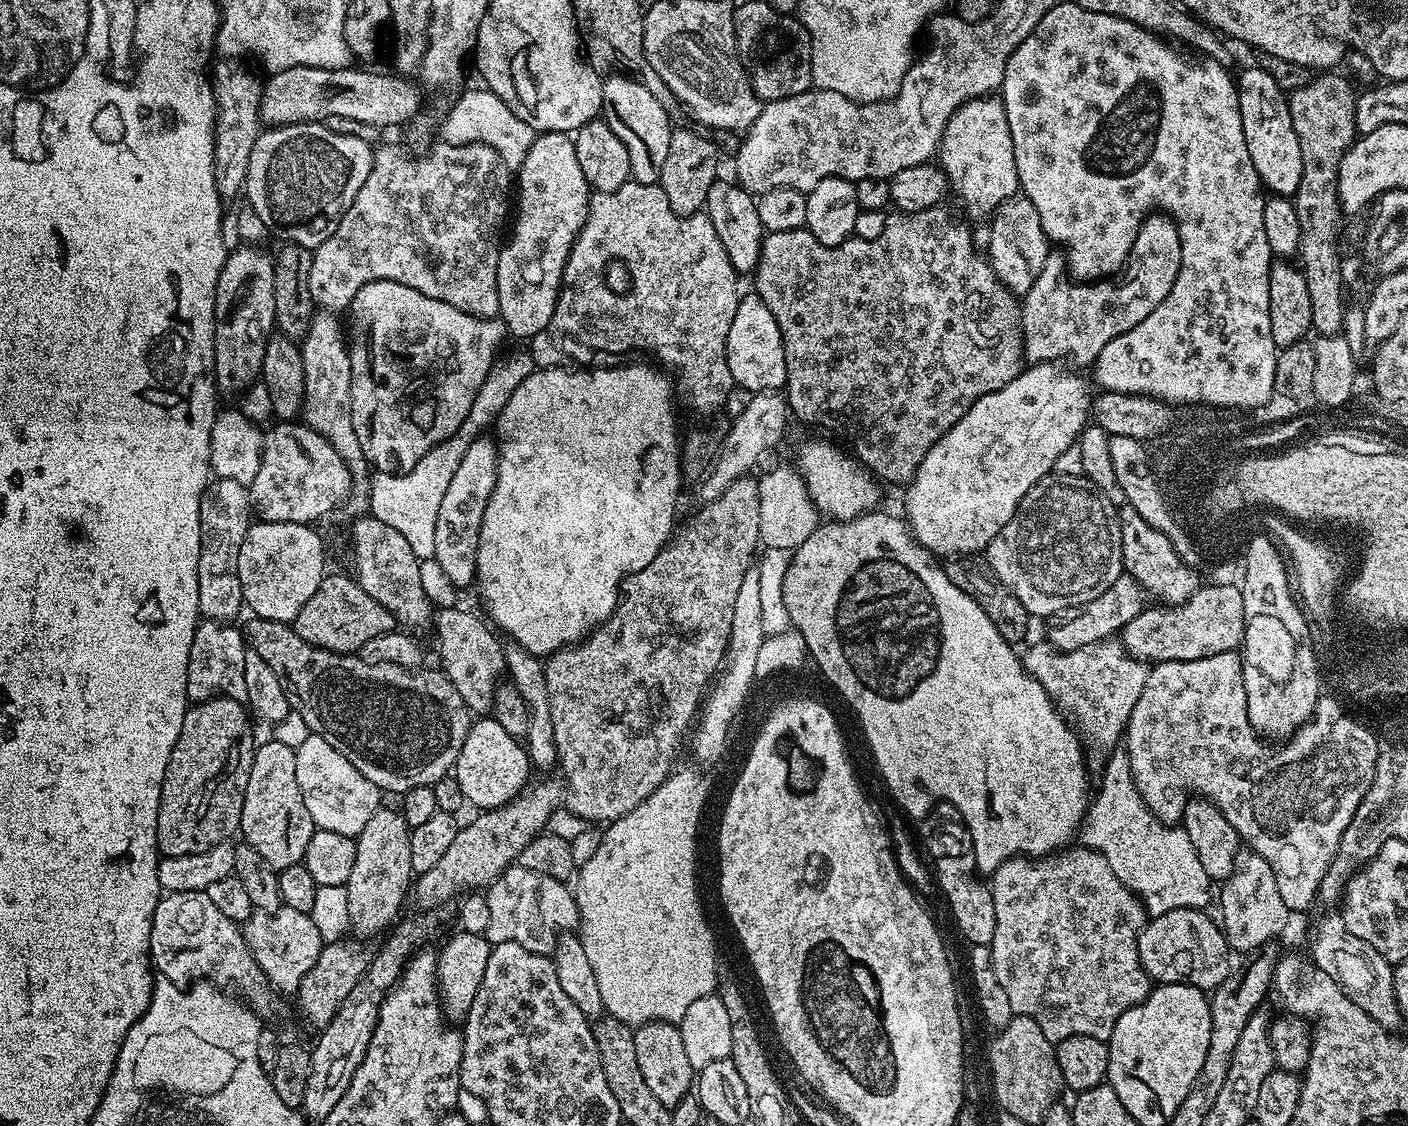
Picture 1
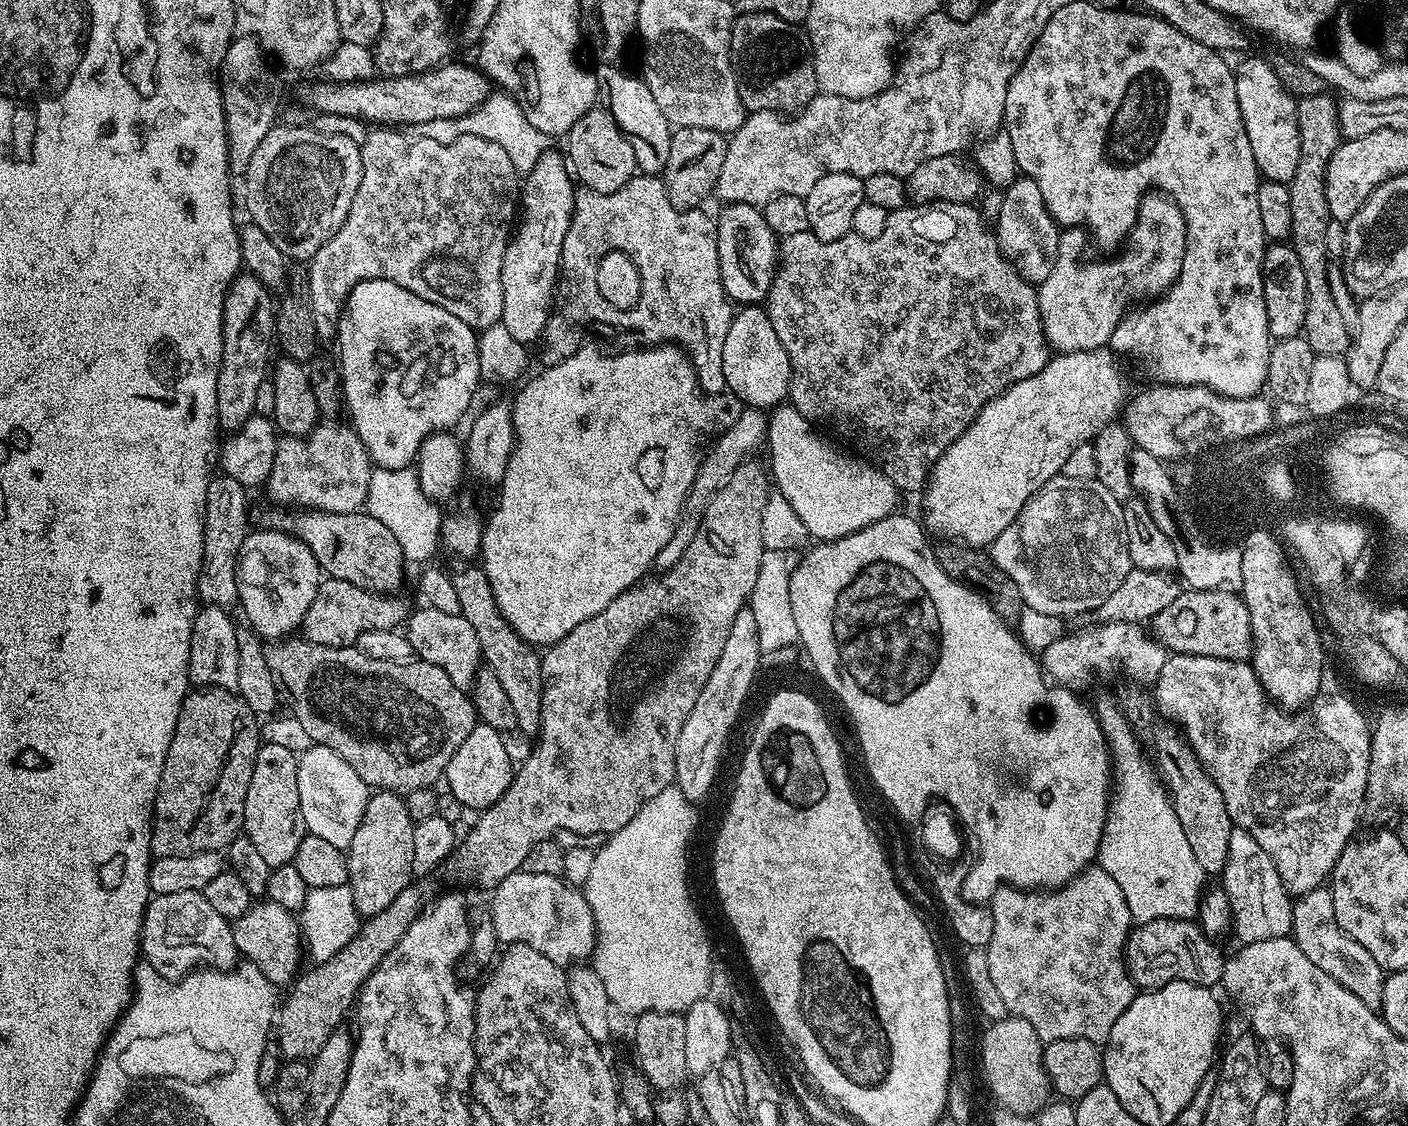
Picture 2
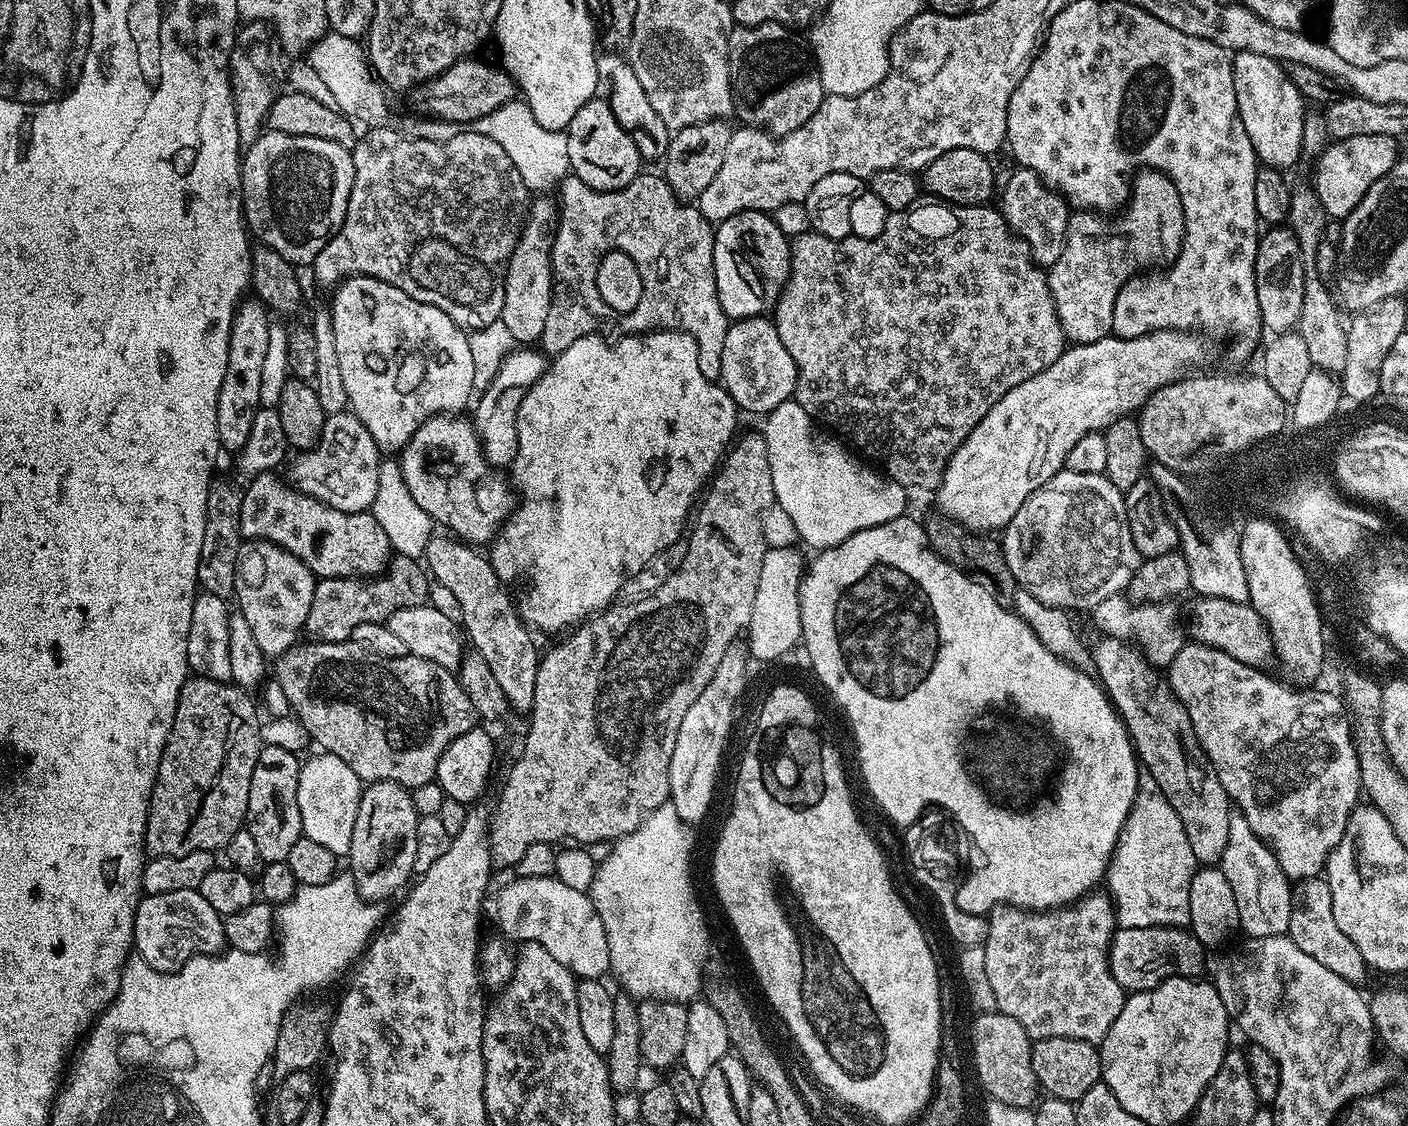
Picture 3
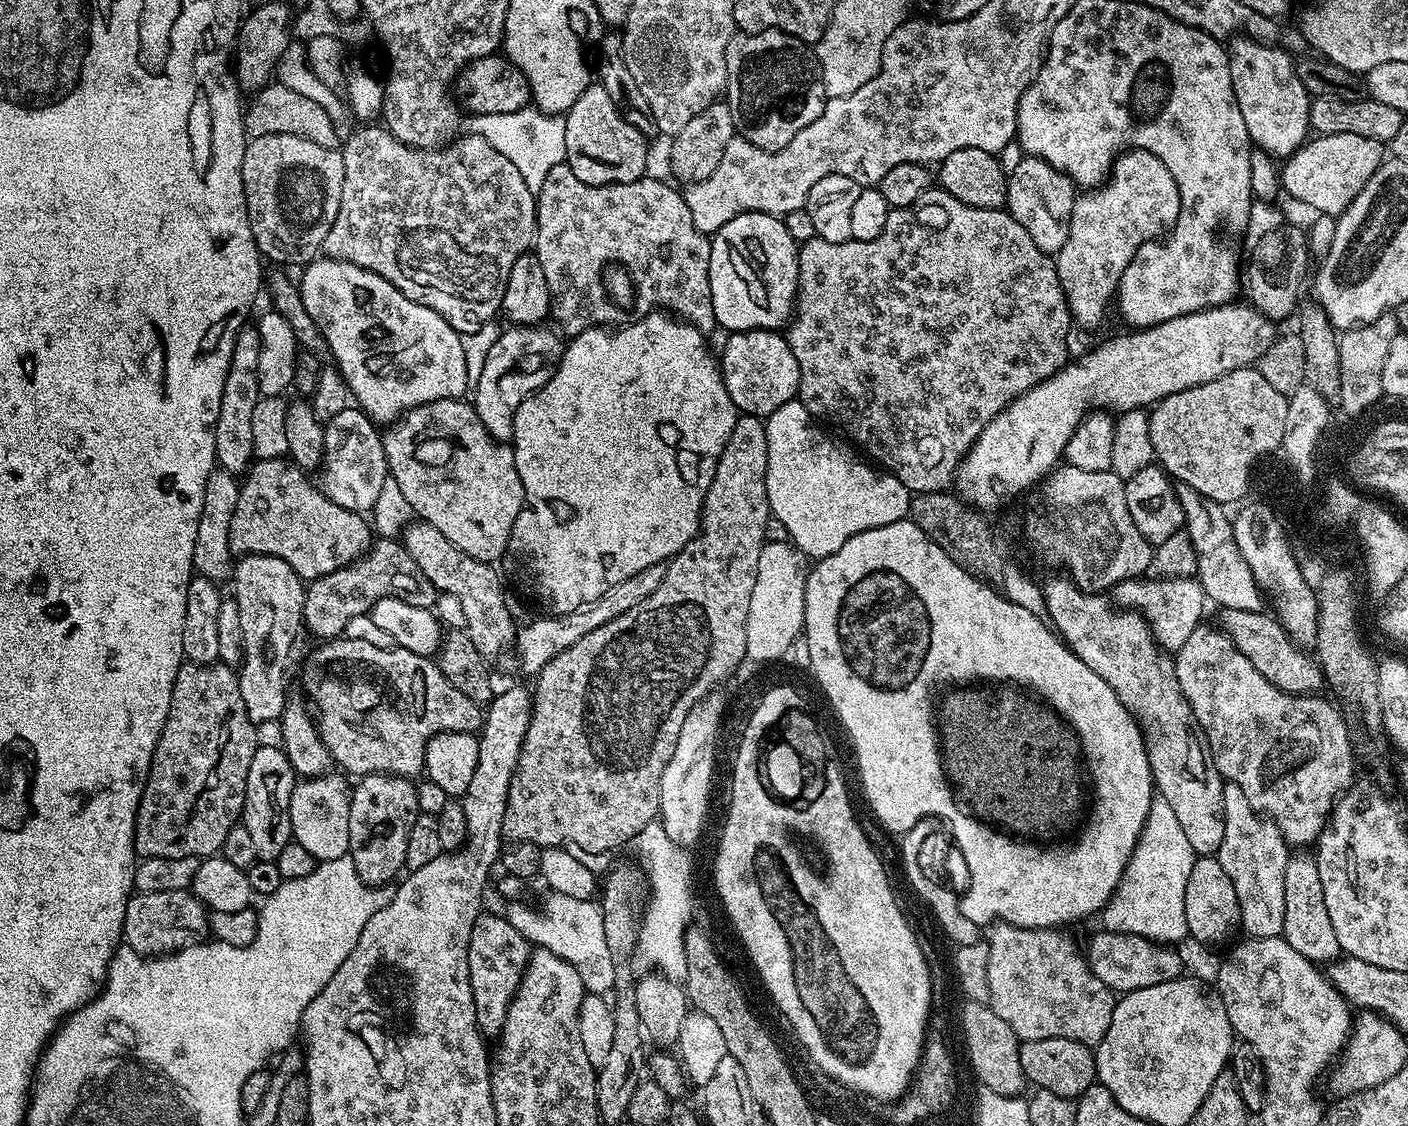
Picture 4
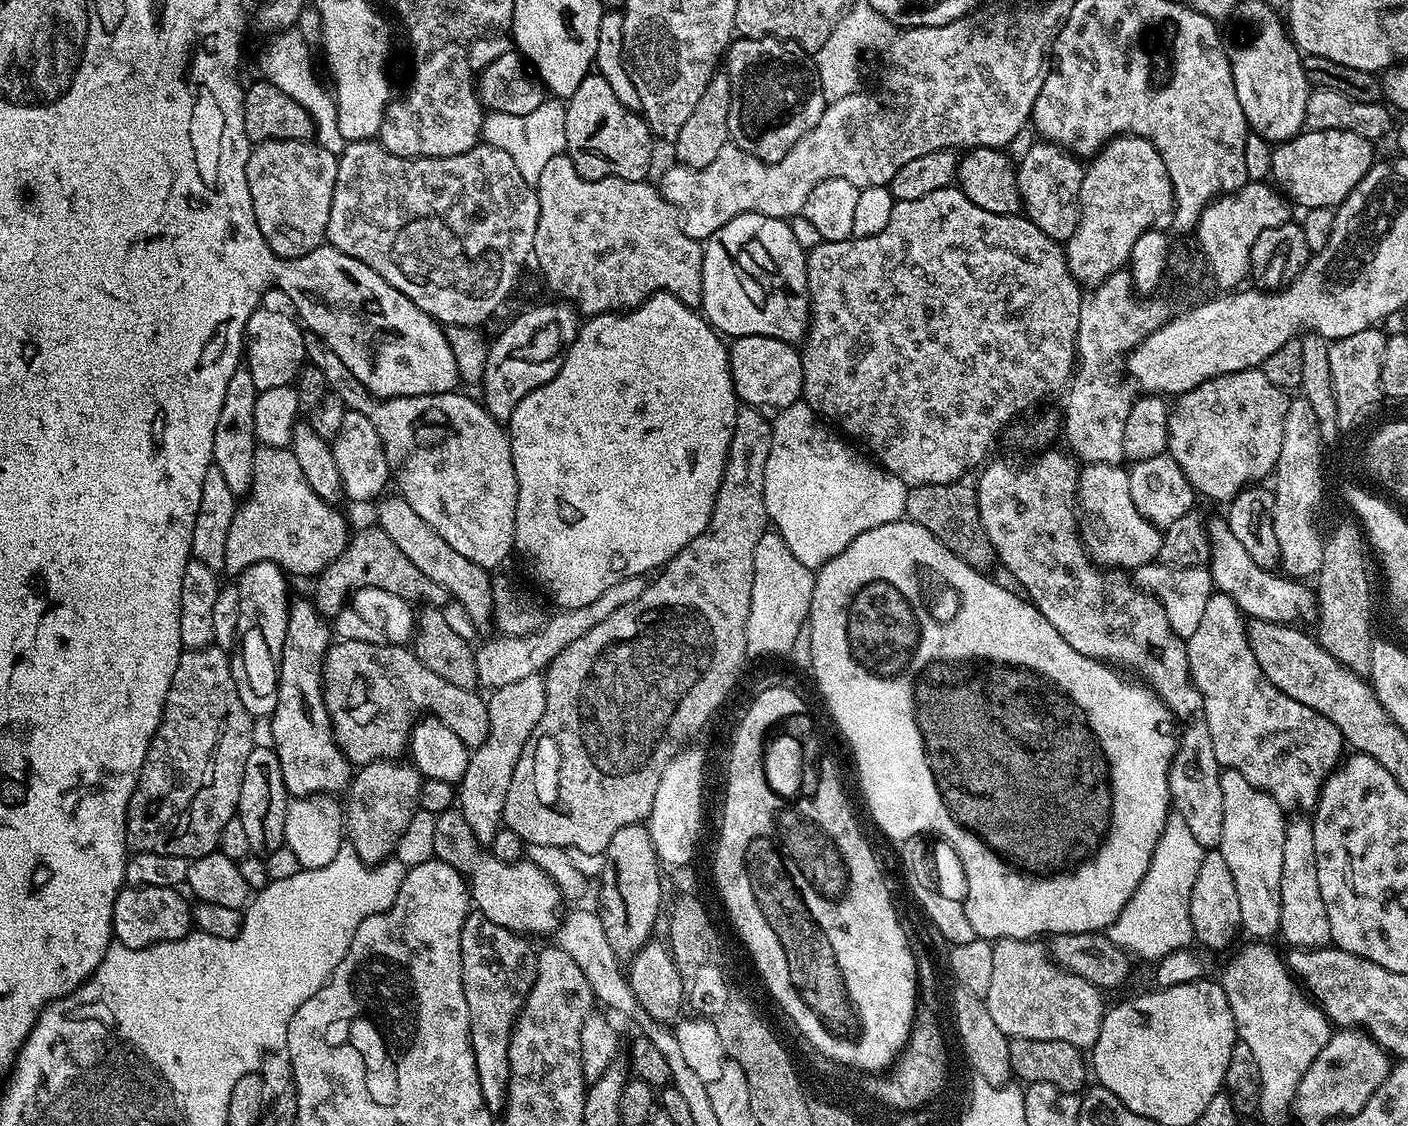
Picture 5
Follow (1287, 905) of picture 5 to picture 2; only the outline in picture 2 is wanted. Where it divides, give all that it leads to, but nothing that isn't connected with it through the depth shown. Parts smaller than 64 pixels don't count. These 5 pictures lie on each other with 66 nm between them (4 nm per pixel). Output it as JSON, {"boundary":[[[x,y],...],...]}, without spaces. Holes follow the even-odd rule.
{"boundary":[[[1321,886],[1310,890],[1306,895],[1299,897],[1292,906],[1292,931],[1291,939],[1296,945],[1318,966],[1318,970],[1326,970],[1334,982],[1346,986],[1350,994],[1362,998],[1366,1006],[1379,1009],[1382,1002],[1382,986],[1386,975],[1384,969],[1374,962],[1371,956],[1354,938],[1350,938],[1338,926],[1338,918],[1334,918],[1334,898],[1332,889],[1328,886]]]}

